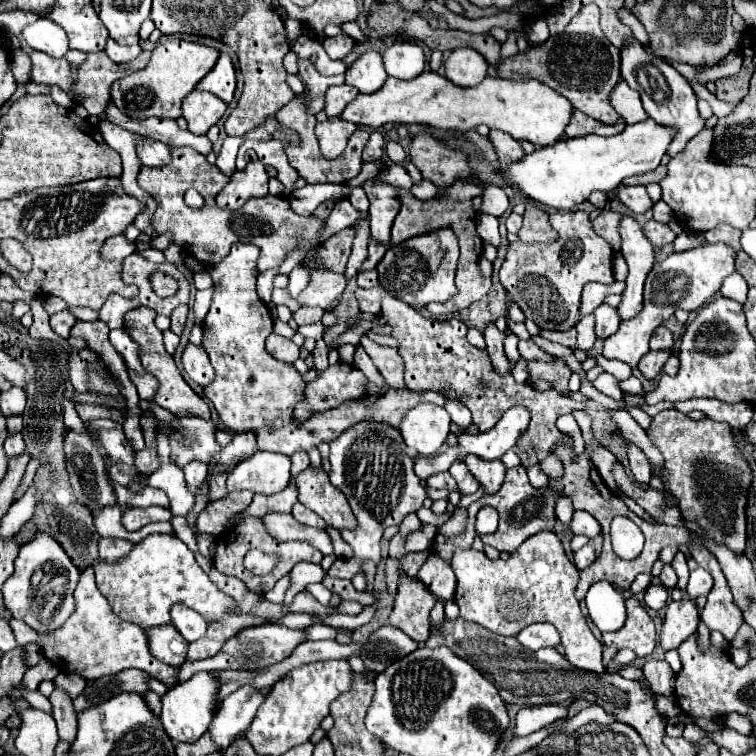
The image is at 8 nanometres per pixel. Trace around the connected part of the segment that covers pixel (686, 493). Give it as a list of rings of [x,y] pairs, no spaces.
[[[678,409],[660,411],[652,419],[648,437],[664,455],[666,469],[662,477],[668,489],[676,493],[682,517],[696,521],[708,537],[742,555],[746,545],[744,509],[752,475],[748,463],[738,453],[740,437],[734,435],[726,423],[716,423],[708,417],[694,421]]]

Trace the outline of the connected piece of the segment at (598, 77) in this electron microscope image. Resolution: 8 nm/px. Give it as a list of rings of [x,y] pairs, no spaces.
[[[592,3],[580,9],[580,13],[568,23],[566,33],[554,35],[544,45],[530,47],[526,53],[518,53],[502,61],[498,75],[512,81],[538,79],[572,101],[588,117],[604,125],[614,125],[620,121],[620,115],[608,105],[608,93],[620,81],[620,49],[604,37],[598,25],[598,7]]]

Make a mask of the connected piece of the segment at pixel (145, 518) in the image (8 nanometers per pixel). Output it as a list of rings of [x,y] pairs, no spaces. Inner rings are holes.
[[[134,507],[134,509],[128,509],[122,515],[122,525],[128,531],[138,531],[152,521],[170,521],[172,517],[174,517],[172,511],[164,509],[164,507],[146,507],[146,509],[136,509]]]

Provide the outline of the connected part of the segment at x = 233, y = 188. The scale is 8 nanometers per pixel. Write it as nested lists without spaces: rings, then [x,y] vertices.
[[[248,165],[244,171],[232,175],[232,181],[220,191],[216,203],[226,209],[238,209],[244,201],[264,195],[268,195],[268,173],[264,165]]]

